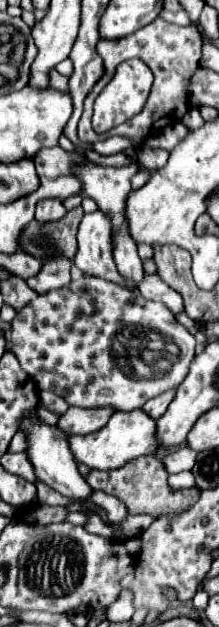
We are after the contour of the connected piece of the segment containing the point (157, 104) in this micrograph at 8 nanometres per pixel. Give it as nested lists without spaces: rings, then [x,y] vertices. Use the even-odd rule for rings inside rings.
[[[156,19],[154,23],[138,29],[132,35],[126,35],[122,39],[100,39],[96,49],[98,49],[98,55],[104,59],[104,75],[94,85],[94,89],[90,91],[90,95],[84,101],[84,115],[82,115],[80,125],[78,125],[78,137],[80,137],[80,141],[94,143],[94,141],[106,139],[106,135],[98,135],[92,129],[94,99],[108,85],[108,81],[112,79],[114,71],[122,63],[122,59],[130,59],[130,57],[142,59],[152,69],[152,73],[154,73],[154,83],[152,83],[150,99],[146,101],[144,109],[138,115],[134,115],[126,123],[114,127],[110,131],[110,135],[124,135],[124,137],[132,139],[134,143],[140,143],[142,137],[148,137],[150,133],[156,133],[158,129],[170,125],[174,119],[184,117],[184,113],[188,111],[186,85],[188,85],[190,77],[194,75],[194,71],[198,69],[200,57],[202,57],[202,37],[200,37],[200,29],[196,25],[178,27],[178,25],[168,23],[164,19]]]

